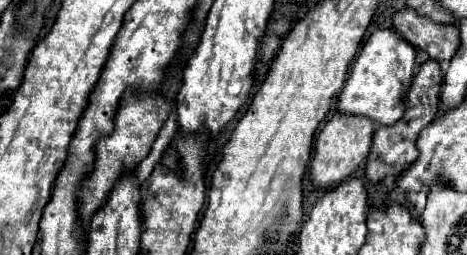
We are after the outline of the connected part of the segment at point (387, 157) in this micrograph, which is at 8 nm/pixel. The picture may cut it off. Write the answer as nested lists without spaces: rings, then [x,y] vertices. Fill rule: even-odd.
[[[429,60],[421,66],[419,74],[413,78],[413,84],[407,92],[407,112],[403,114],[403,120],[393,126],[379,126],[375,130],[370,154],[368,156],[365,176],[371,182],[379,182],[385,176],[399,176],[403,174],[415,160],[417,160],[417,134],[431,124],[431,120],[437,116],[437,102],[439,102],[439,90],[441,90],[441,68],[439,62]]]

